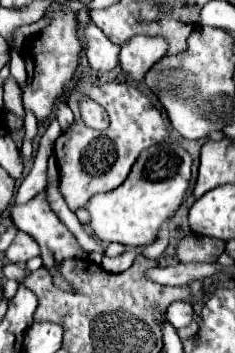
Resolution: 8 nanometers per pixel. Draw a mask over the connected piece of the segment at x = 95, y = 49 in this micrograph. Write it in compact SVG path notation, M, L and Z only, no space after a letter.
M94 24L86 28L86 40L88 40L86 56L88 56L90 66L98 72L110 72L118 64L116 54L120 52L120 46L110 42L104 36L104 32L100 32Z

